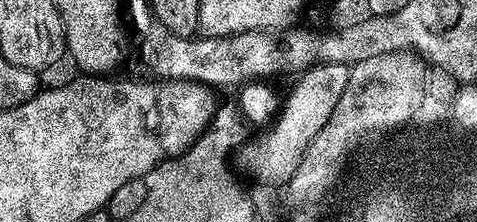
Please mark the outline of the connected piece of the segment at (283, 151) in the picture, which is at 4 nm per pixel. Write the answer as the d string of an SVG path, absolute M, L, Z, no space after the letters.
M325 62L309 65L303 76L293 88L284 114L276 124L272 134L272 146L260 158L260 166L274 182L287 184L294 176L310 140L322 130L326 120L338 108L338 100L342 100L342 92L346 92L346 84L350 80L351 69L346 62Z

